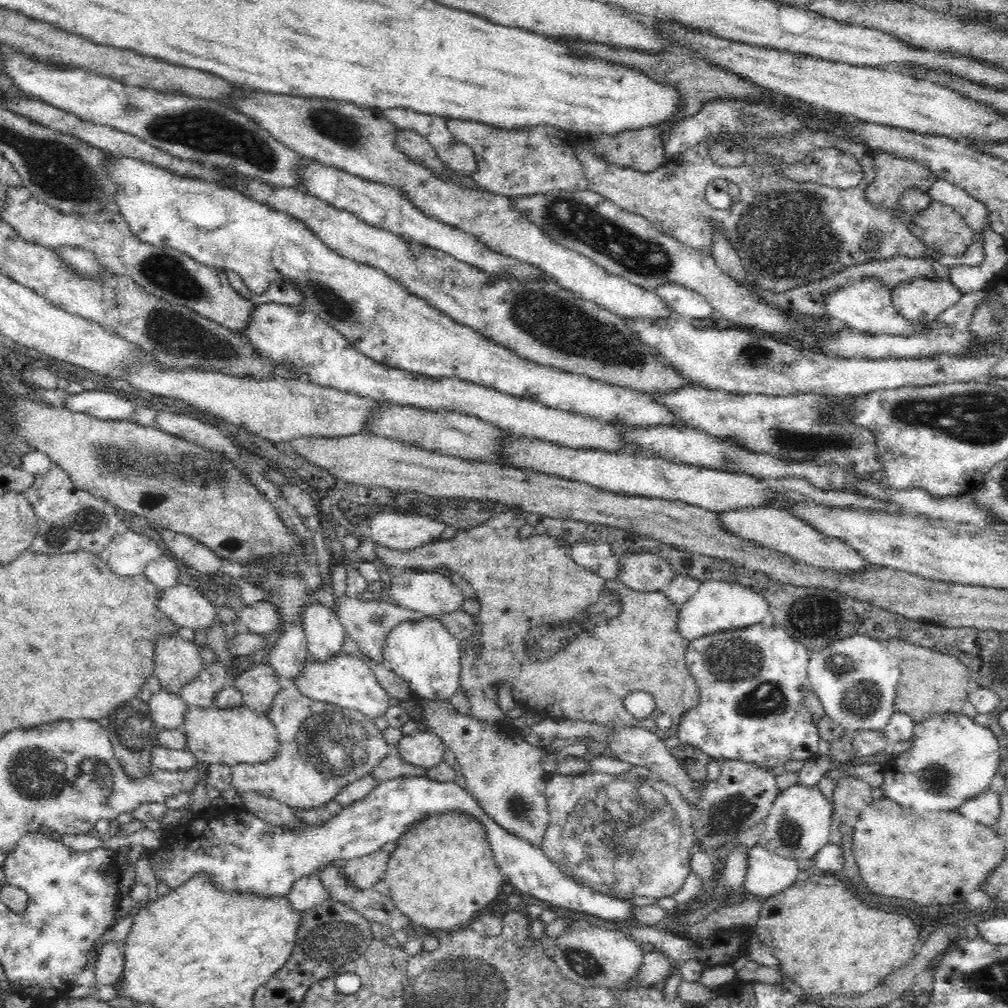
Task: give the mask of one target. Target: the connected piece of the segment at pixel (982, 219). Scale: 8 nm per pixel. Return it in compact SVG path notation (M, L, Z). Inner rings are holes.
M940 179L928 193L930 202L942 202L952 206L964 218L966 225L974 231L974 236L981 235L988 226L990 216L988 217L987 203L974 198L963 188Z

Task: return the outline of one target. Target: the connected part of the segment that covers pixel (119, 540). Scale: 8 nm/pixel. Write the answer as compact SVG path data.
M134 524L125 534L117 534L106 547L106 559L120 575L142 574L154 560L162 558L160 546L154 539L137 532Z

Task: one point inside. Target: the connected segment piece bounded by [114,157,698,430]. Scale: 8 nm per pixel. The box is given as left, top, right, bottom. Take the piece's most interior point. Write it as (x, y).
(221, 227)

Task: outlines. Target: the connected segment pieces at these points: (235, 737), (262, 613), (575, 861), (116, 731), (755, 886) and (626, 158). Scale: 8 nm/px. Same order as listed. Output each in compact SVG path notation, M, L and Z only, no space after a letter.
M245 704L236 708L222 710L218 707L201 709L188 705L185 724L181 730L187 736L188 751L192 752L199 762L206 764L239 764L260 765L275 760L282 753L279 730L271 718Z
M269 601L255 602L245 606L239 613L238 619L245 625L245 630L256 634L270 634L281 630L281 614L279 608Z
M592 769L581 775L561 775L556 772L550 775L545 788L550 822L545 830L544 838L542 838L541 850L554 865L558 865L558 869L564 875L568 875L580 885L588 886L594 891L612 895L618 899L636 897L660 899L661 897L671 897L682 888L689 873L692 872L690 847L694 846L694 838L696 838L695 830L693 830L693 810L682 797L680 789L668 784L665 780L658 780L658 782L644 780L644 784L642 784L642 782L638 782L640 777L631 771L622 774L602 774L601 772L594 772Z
M136 696L130 702L126 702L124 706L116 708L107 718L109 719L107 731L112 749L124 772L134 781L151 775L154 772L151 752L158 745L160 729L155 727L149 704Z
M758 844L750 850L743 895L768 898L796 884L801 874L796 859L783 858Z
M646 128L602 138L602 154L608 162L630 166L644 174L657 170L668 160L660 129Z

